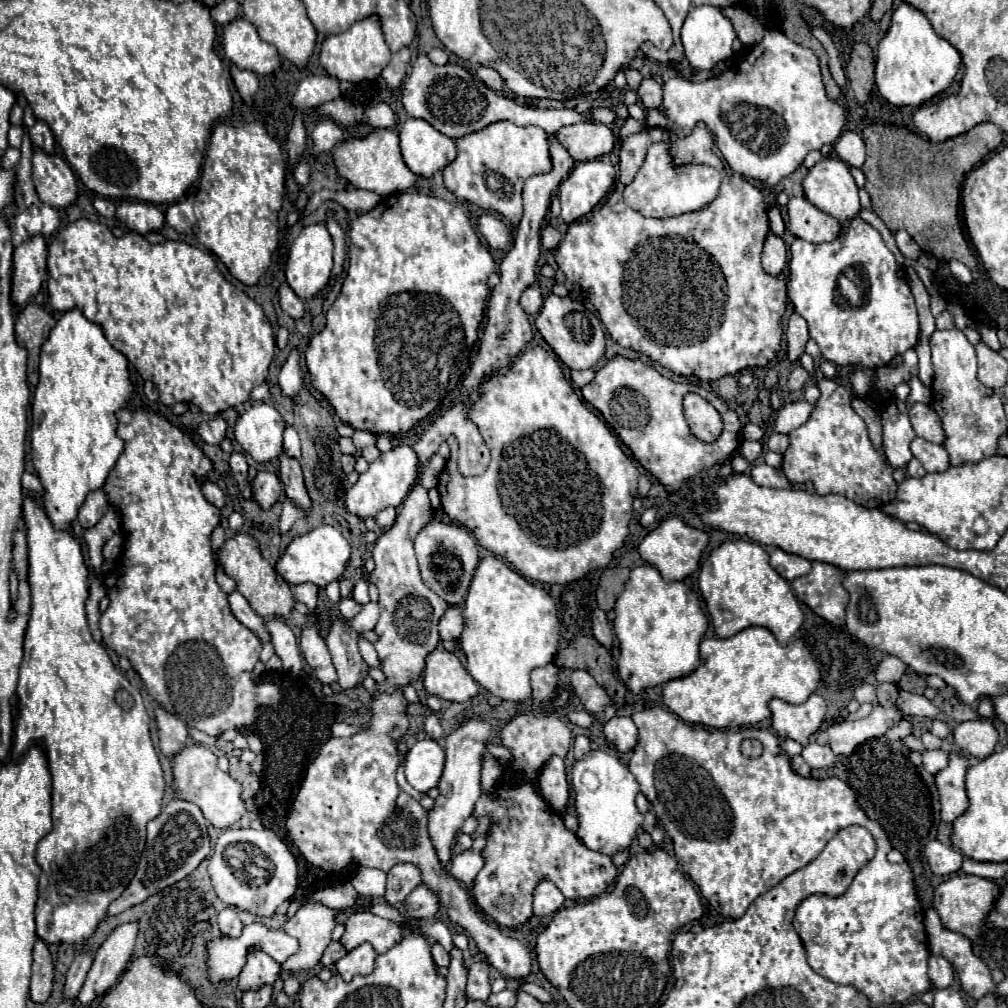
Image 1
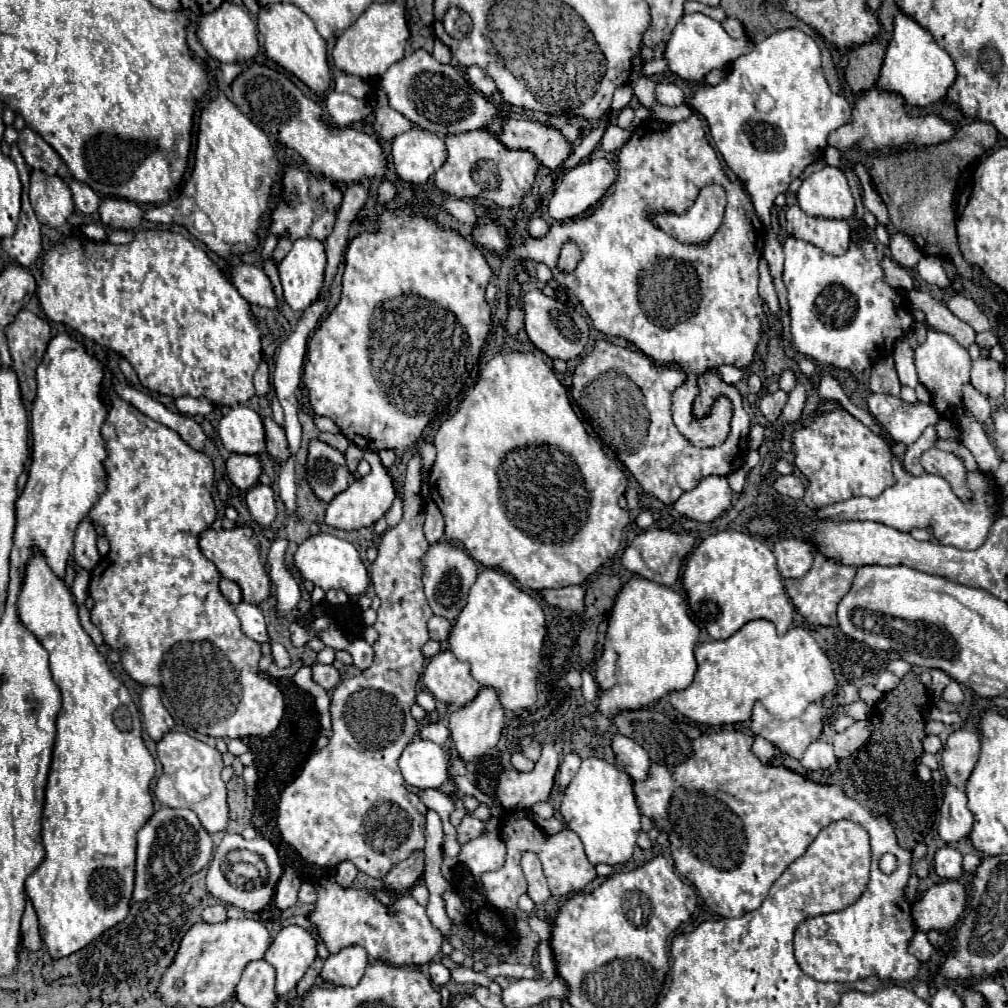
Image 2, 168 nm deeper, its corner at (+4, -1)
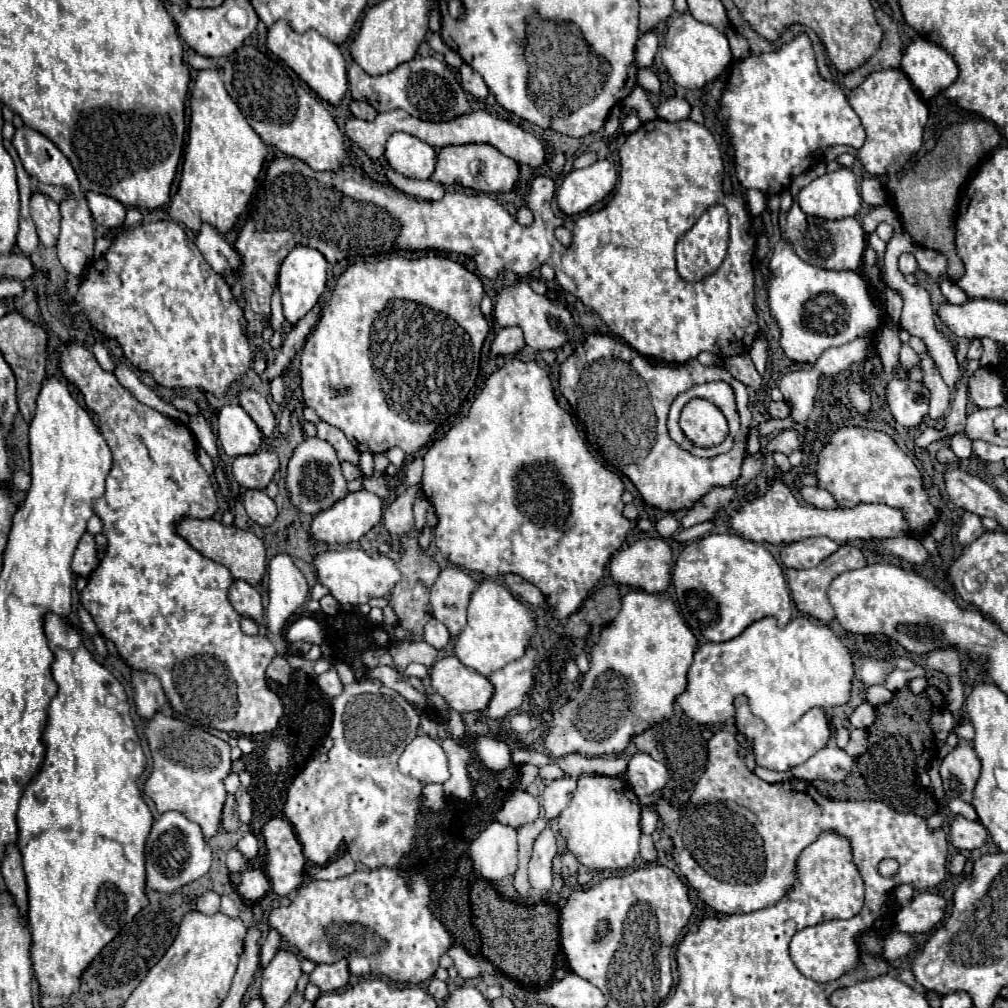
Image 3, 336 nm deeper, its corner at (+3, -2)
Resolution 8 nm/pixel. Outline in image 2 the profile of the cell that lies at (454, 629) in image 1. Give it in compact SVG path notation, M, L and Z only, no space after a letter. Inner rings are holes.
M432 617L428 621L428 631L430 631L430 639L436 639L436 641L444 641L448 639L450 635L450 629L452 629L452 623L444 617Z

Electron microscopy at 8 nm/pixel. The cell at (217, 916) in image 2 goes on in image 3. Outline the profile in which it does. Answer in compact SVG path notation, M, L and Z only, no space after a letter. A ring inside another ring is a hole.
M207 890L207 892L203 892L203 894L199 894L199 896L195 898L195 906L197 906L199 912L203 912L203 914L207 914L207 916L217 914L217 912L219 912L219 894Z

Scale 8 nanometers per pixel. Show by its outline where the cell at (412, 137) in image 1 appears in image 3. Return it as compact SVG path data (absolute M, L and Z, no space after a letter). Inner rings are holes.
M395 132L387 140L385 160L393 170L407 178L429 180L435 170L435 150L415 136Z

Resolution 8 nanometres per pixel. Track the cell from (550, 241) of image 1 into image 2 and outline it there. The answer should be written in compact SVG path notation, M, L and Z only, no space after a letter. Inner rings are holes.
M534 217L530 219L530 237L538 239L538 237L544 237L548 233L548 223L542 219L542 217Z

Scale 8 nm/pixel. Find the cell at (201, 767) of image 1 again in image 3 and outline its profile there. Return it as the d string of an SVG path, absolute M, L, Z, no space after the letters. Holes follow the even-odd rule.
M157 712L153 718L149 718L145 722L145 738L147 738L149 750L151 750L153 770L143 784L143 792L155 802L155 808L159 814L171 812L171 810L185 814L191 822L201 826L205 840L209 840L219 830L221 810L223 810L225 796L227 796L223 780L231 772L231 746L229 746L229 742L203 730L203 726L187 724L187 722L177 720L173 716L165 716L163 712Z

